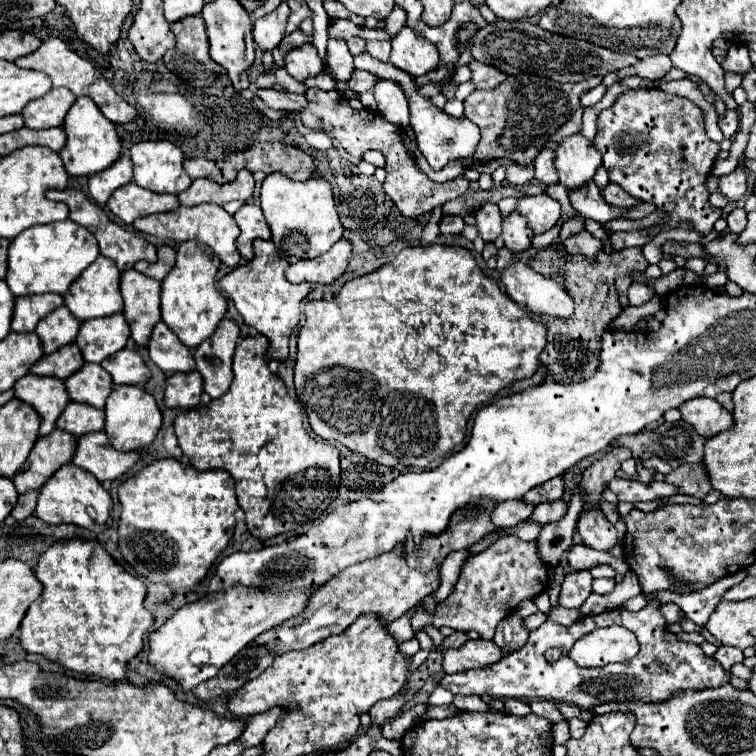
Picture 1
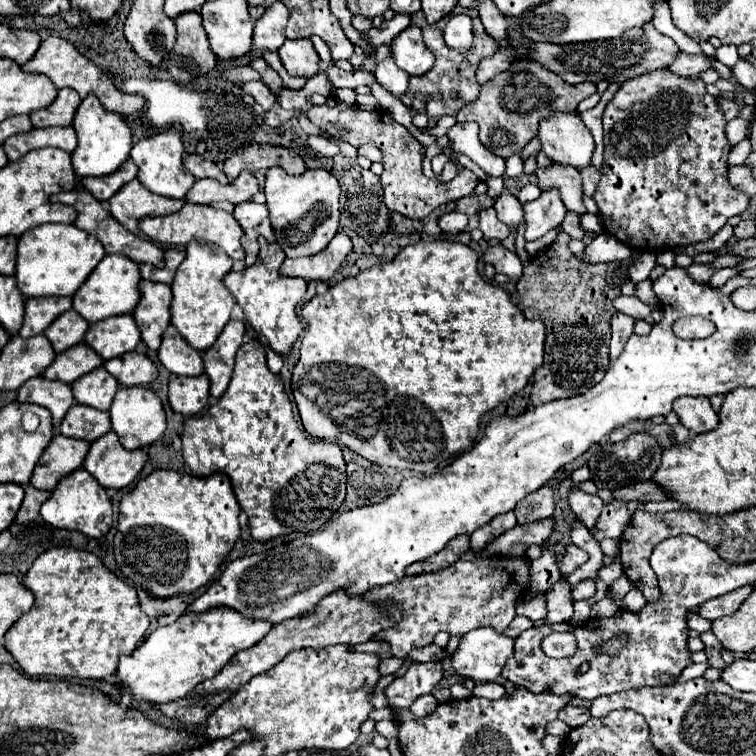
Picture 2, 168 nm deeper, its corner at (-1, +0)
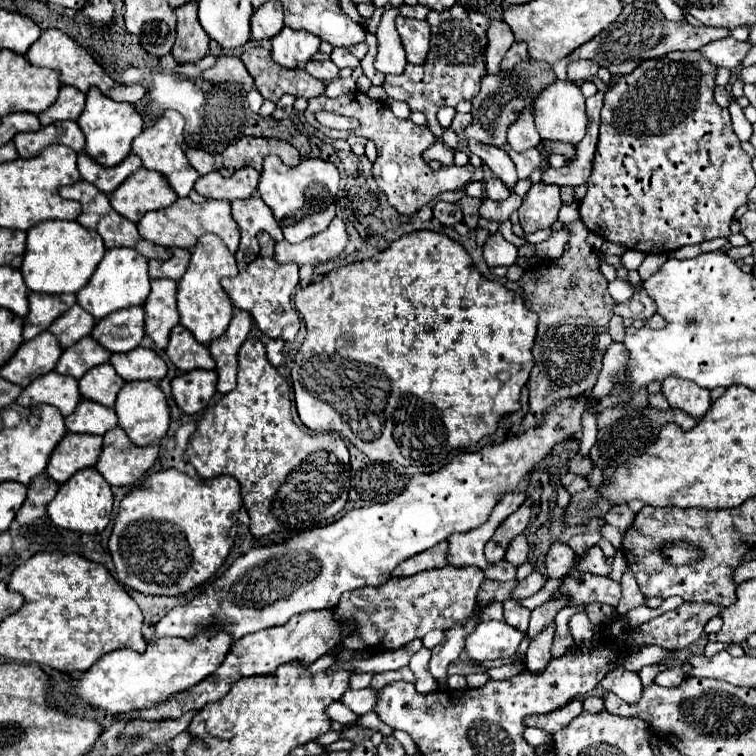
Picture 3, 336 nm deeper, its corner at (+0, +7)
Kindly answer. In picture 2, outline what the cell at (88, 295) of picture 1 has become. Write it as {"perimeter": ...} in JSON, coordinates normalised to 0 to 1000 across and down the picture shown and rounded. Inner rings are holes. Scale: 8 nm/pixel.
{"perimeter":[[[142,336],[134,344],[134,349],[128,349],[128,354],[118,362],[118,370],[112,370],[112,376],[107,376],[107,381],[99,386],[97,410],[120,429],[147,418],[173,415],[184,399],[184,381],[181,381],[184,370],[187,370],[187,362],[184,362],[181,347],[160,336]]]}

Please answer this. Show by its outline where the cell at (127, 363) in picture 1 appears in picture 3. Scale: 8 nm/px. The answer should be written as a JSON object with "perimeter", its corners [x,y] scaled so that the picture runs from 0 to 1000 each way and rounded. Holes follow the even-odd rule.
{"perimeter":[[[180,459],[172,467],[153,467],[146,472],[146,480],[164,504],[212,504],[220,499],[222,491],[217,475],[206,464],[190,459]]]}

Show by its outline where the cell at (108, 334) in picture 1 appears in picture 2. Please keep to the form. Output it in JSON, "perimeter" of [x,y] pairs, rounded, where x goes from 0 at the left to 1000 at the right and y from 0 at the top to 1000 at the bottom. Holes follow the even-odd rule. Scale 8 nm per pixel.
{"perimeter":[[[173,415],[147,418],[118,431],[110,452],[118,455],[136,476],[155,474],[165,466],[179,463],[184,455],[184,434]]]}

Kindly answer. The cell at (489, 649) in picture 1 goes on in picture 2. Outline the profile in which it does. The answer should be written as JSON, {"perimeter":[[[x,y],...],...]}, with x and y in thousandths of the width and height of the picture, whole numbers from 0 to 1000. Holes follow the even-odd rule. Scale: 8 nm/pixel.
{"perimeter":[[[631,831],[610,844],[602,865],[597,868],[597,881],[612,897],[655,902],[676,868],[679,847],[673,841],[665,841],[652,831]]]}

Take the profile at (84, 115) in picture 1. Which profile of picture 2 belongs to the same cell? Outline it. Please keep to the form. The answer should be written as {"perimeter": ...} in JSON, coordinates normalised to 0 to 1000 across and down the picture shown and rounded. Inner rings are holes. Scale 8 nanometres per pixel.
{"perimeter":[[[118,124],[107,138],[97,159],[97,169],[102,175],[102,196],[94,201],[97,225],[102,233],[139,233],[152,228],[168,209],[173,198],[173,172],[163,153],[152,148],[142,148],[134,135]]]}

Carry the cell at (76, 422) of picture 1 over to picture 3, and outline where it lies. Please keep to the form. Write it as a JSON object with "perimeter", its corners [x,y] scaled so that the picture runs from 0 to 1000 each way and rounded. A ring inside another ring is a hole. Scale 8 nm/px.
{"perimeter":[[[108,528],[95,549],[87,552],[87,567],[93,573],[138,575],[143,567],[156,565],[156,552],[148,538]]]}

